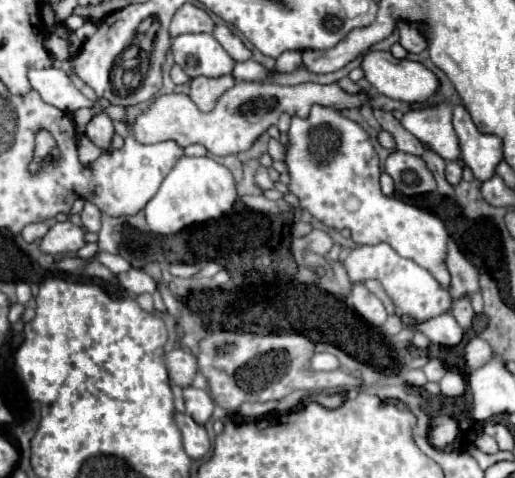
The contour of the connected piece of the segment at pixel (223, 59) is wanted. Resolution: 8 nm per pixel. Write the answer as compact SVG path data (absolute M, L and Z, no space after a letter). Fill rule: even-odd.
M208 33L178 35L172 41L172 57L192 79L198 75L222 77L230 75L234 69L232 57Z

